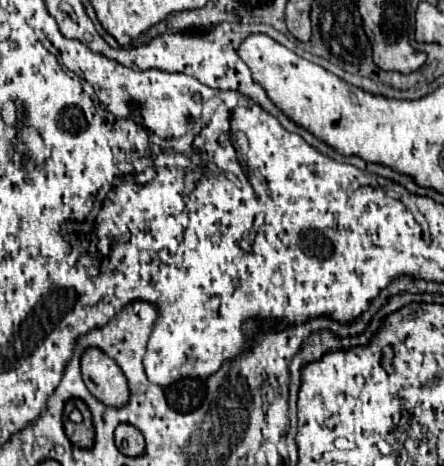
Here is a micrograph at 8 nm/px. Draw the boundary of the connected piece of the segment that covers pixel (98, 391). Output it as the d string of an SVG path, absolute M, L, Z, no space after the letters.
M86 349L80 357L82 379L88 391L106 405L120 407L128 401L128 383L122 369L100 349Z

